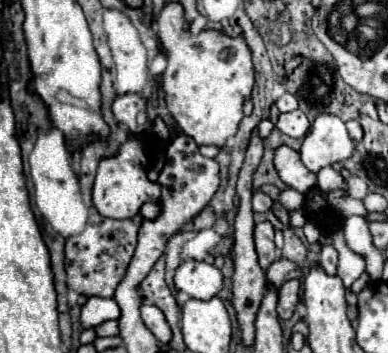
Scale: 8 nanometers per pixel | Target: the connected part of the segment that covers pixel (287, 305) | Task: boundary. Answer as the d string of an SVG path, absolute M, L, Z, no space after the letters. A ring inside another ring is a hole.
M288 280L286 284L282 284L282 288L278 290L278 316L282 320L288 320L294 314L298 300L300 300L300 280Z

